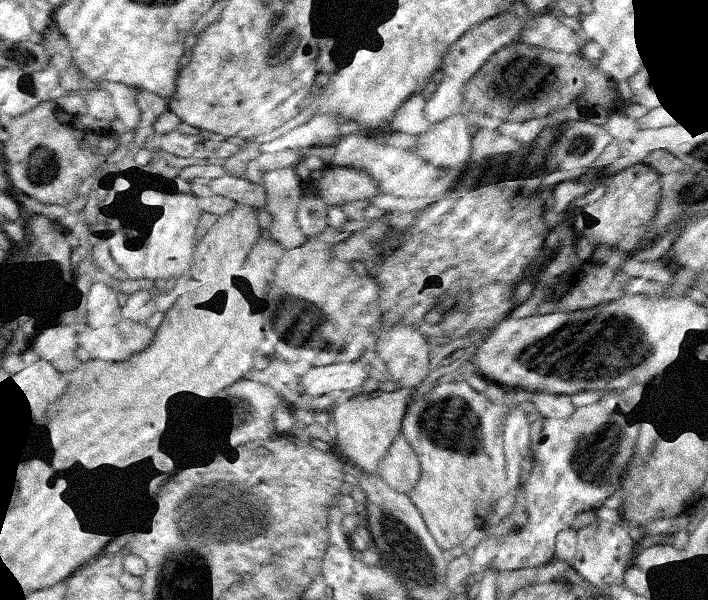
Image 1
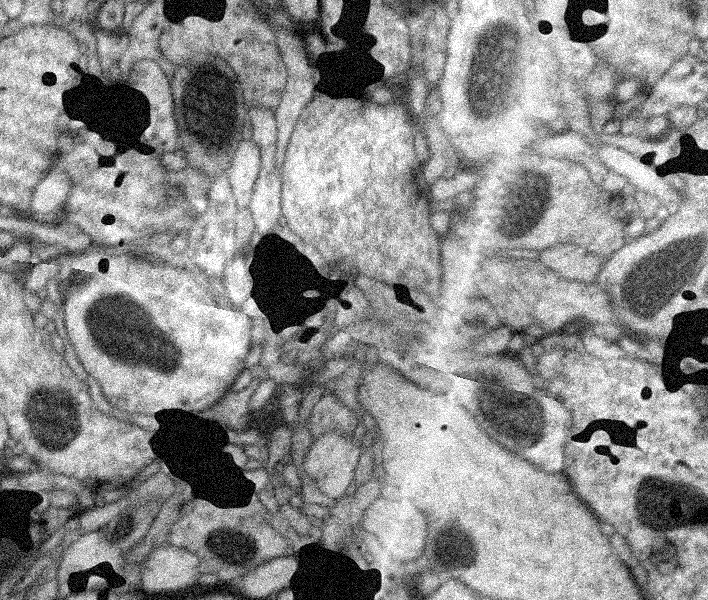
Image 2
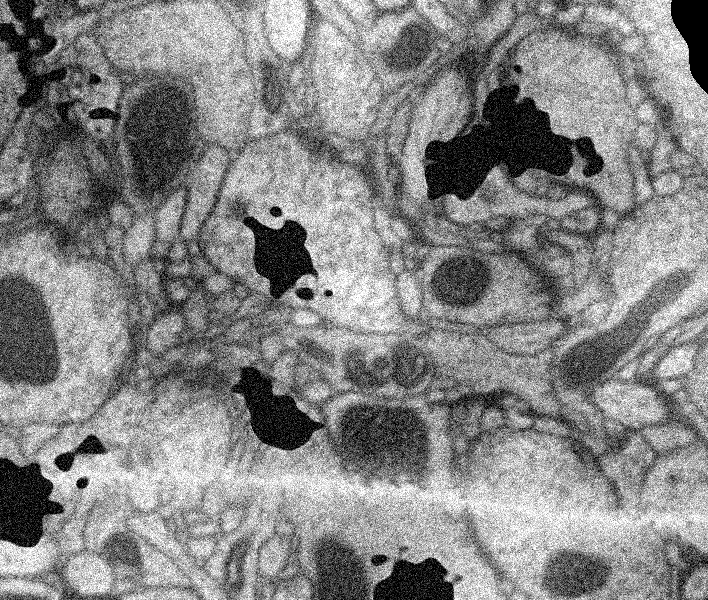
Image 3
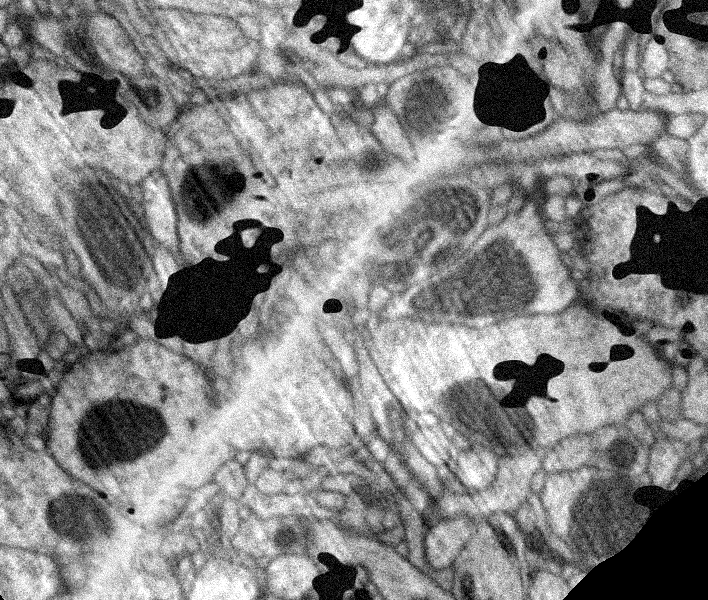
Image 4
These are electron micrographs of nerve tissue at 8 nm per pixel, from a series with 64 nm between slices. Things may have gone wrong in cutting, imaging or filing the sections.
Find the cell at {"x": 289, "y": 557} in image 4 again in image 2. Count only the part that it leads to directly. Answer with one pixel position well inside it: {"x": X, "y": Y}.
{"x": 168, "y": 568}

